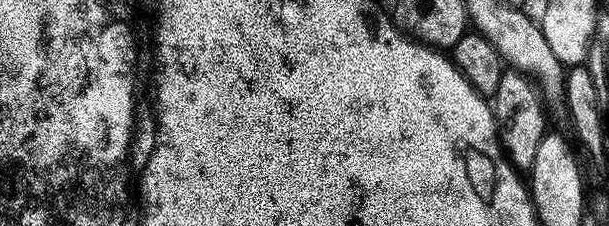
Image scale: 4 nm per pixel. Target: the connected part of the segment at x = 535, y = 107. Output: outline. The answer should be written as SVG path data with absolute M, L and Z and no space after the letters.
M515 70L505 71L502 83L490 98L503 155L521 174L531 173L534 158L538 155L538 146L542 144L542 138L550 132L544 100L546 96L541 92L539 84L532 77Z

